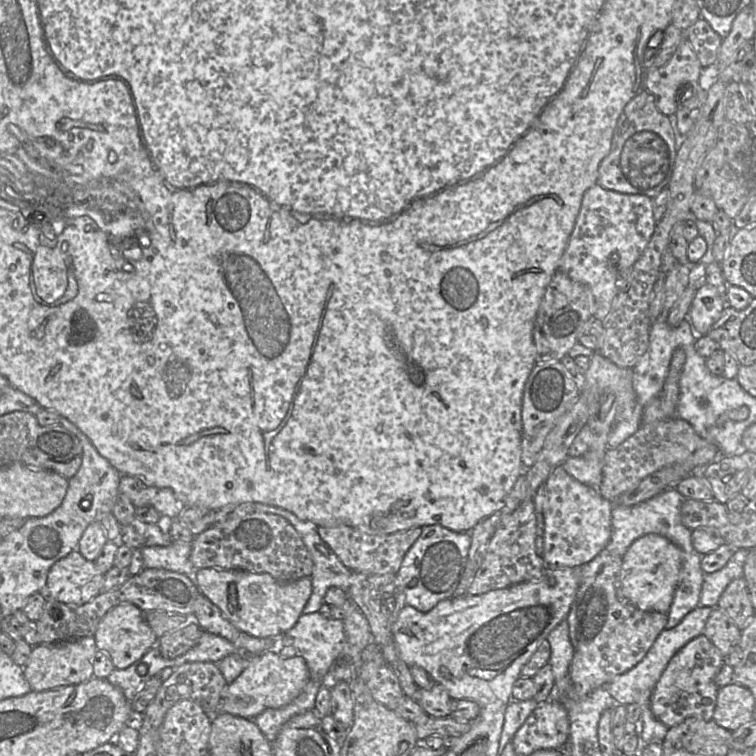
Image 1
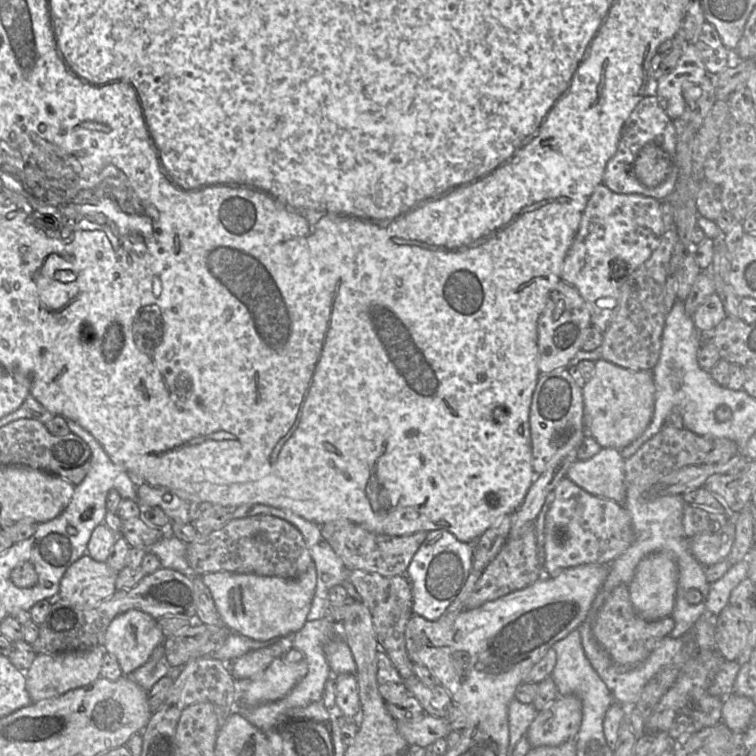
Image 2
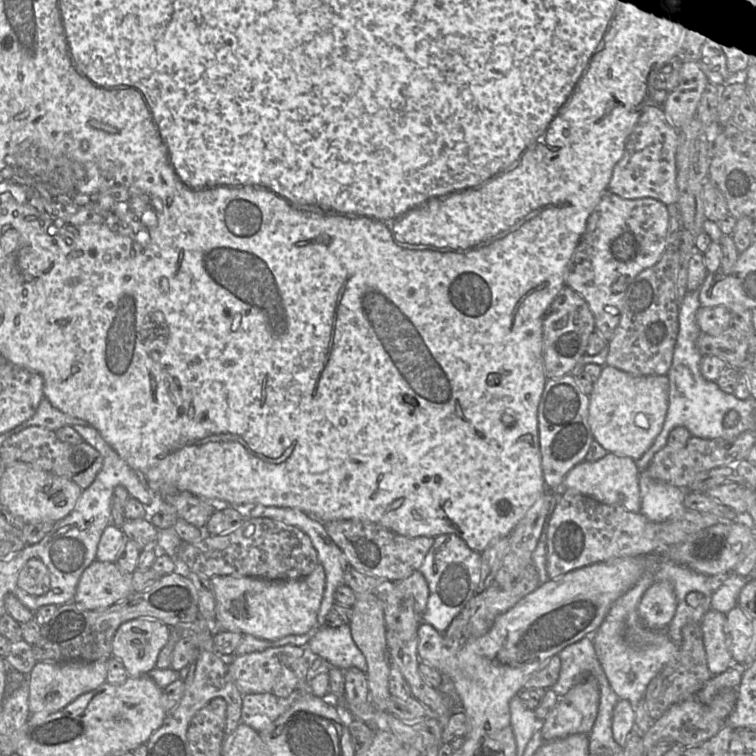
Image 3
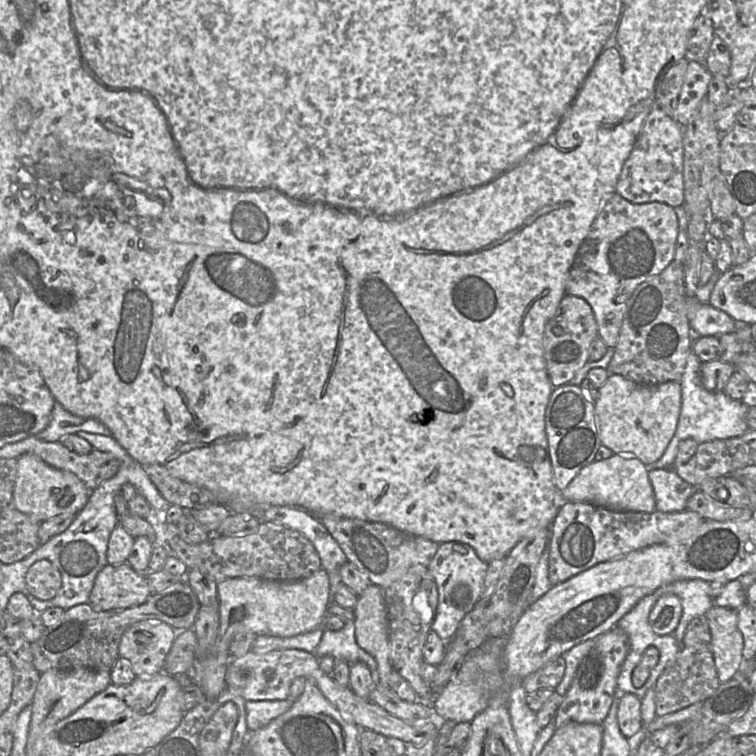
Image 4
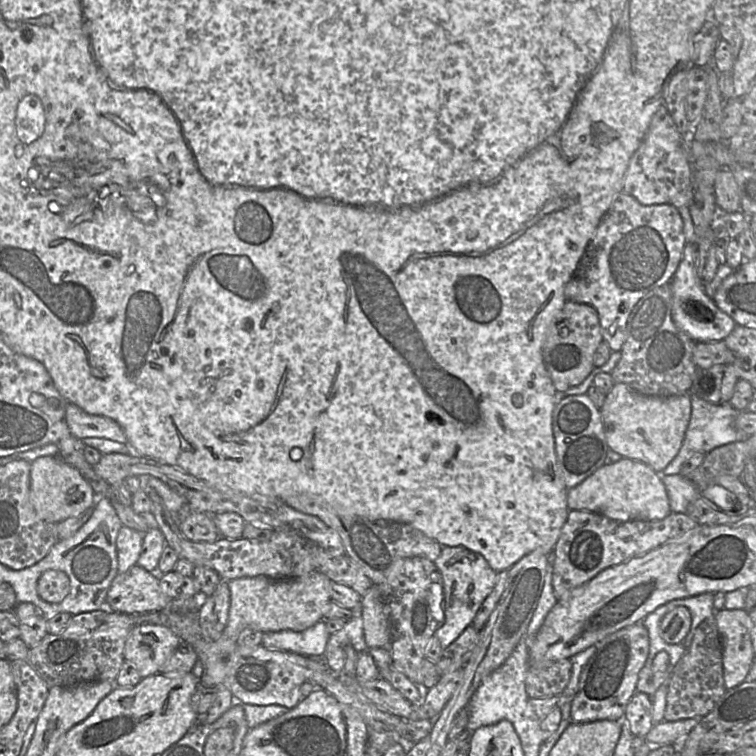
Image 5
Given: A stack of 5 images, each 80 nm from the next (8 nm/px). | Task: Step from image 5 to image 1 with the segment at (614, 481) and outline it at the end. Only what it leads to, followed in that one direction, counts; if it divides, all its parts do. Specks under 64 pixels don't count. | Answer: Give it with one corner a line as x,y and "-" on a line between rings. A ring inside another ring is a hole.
588,450
581,457
568,457
563,466
573,478
598,490
602,481
604,457
605,452

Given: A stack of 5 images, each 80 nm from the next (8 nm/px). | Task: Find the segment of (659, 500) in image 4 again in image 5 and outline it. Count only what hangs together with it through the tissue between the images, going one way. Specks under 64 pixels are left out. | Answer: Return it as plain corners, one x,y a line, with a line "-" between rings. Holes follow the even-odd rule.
681,473
675,475
661,474
661,478
668,494
672,512
686,513
689,505
701,497
700,488

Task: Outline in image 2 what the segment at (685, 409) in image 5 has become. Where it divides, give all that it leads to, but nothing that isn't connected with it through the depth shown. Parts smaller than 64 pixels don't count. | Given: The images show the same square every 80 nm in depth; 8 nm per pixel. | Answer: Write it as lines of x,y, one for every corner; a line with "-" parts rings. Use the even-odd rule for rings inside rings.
603,358
595,361
595,372
582,388
587,433
603,448
629,446
647,429
655,406
655,383
651,371
633,371

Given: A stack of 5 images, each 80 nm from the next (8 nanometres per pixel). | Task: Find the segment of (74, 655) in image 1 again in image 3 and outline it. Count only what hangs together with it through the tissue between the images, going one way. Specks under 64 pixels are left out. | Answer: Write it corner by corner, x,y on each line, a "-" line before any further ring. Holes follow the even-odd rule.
37,661
27,675
27,682
30,713
56,712
66,707
80,695
95,690
107,682
107,661
60,663

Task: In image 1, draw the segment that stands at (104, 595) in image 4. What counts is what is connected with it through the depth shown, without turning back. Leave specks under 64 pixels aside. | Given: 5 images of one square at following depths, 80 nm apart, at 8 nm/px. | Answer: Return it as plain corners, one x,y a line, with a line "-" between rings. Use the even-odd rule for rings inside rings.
73,551
57,561
50,568
44,588
44,597
46,600
56,600
68,605
83,605
102,593
103,583
104,575
97,570
95,563
93,561
86,560
78,551

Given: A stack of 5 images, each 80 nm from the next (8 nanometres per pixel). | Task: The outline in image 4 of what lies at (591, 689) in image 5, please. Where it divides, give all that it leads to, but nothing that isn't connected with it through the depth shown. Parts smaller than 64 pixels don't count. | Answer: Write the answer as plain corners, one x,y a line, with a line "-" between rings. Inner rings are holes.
615,627
594,640
593,649
580,663
571,687
558,707
554,717
557,729
570,722
601,724
618,694
617,678
629,651
628,637

